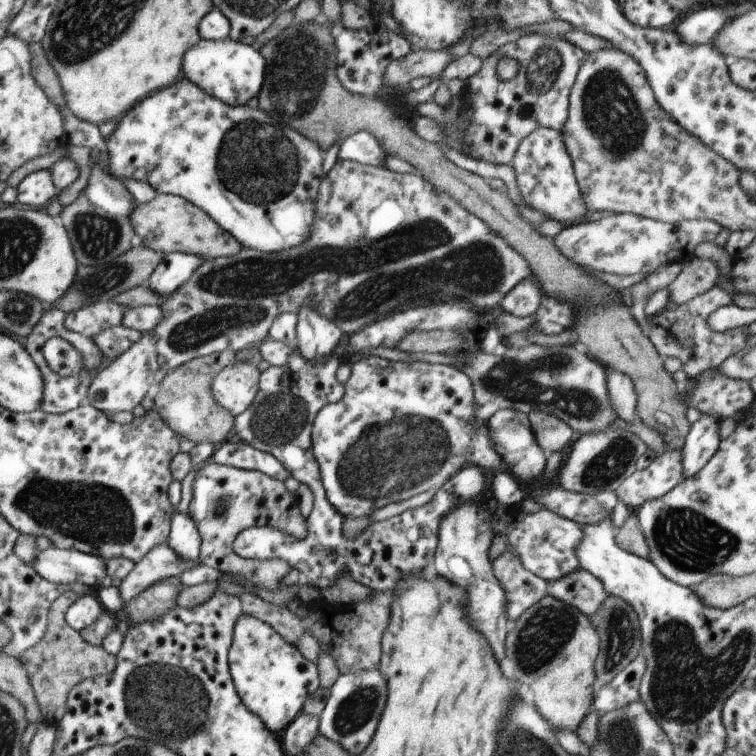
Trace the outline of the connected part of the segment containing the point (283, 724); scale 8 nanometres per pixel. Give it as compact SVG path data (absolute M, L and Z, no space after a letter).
M242 615L236 622L228 664L241 701L278 736L302 713L304 703L313 692L319 690L320 675L316 663L304 658L297 645L284 640L275 628L255 616Z

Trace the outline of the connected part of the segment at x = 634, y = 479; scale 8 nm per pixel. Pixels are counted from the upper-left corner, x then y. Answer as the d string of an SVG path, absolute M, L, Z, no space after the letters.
M667 450L644 469L637 469L615 493L620 502L636 512L644 502L664 496L684 479L682 450Z

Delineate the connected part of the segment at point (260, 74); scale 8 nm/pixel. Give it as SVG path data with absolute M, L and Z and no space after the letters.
M230 37L226 40L201 38L200 42L184 55L185 78L191 80L192 84L199 85L208 96L216 97L216 100L228 106L246 105L252 98L258 98L264 84L264 70L266 60L257 46L250 41L236 41Z

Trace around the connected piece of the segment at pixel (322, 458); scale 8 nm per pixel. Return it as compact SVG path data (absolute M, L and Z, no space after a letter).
M365 355L355 357L350 362L351 375L344 385L344 396L342 400L324 405L314 419L311 430L312 452L314 458L320 467L320 476L322 484L326 492L326 498L330 504L344 519L346 518L362 518L374 514L376 510L386 506L387 504L409 499L427 490L437 491L444 486L457 472L462 470L464 466L476 465L492 470L494 473L502 470L502 459L500 454L492 448L490 436L488 436L487 424L476 424L474 420L476 403L474 400L474 391L470 378L460 372L458 368L445 364L431 364L430 362L403 362L393 361L374 355Z

